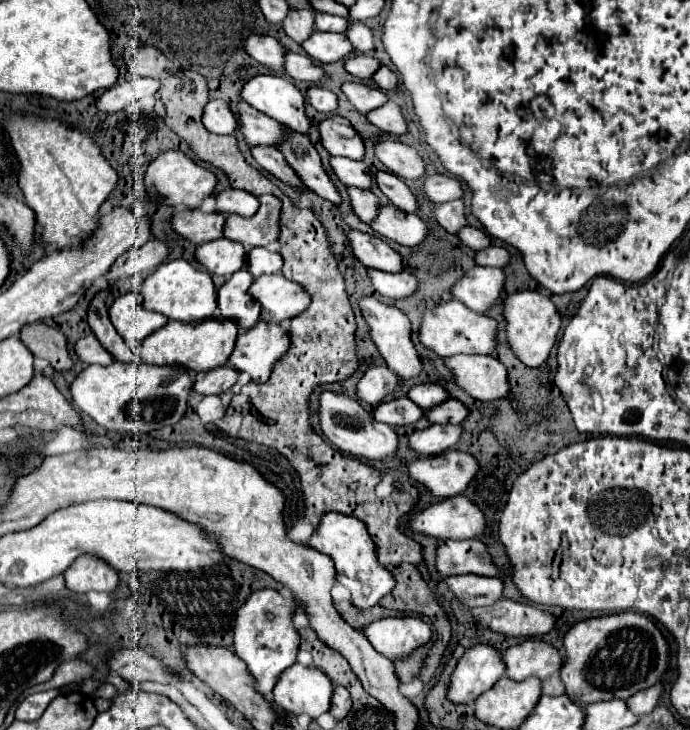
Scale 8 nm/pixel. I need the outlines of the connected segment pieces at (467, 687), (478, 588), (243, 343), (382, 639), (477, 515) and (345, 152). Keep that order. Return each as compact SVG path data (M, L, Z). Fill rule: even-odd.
M484 643L474 645L466 649L454 669L450 697L458 703L474 703L474 699L488 691L504 673L506 663L496 647Z
M452 575L446 577L446 583L454 591L460 603L468 607L494 605L504 593L502 577L484 577L484 575Z
M258 321L254 327L240 331L228 363L238 371L250 373L252 381L266 383L274 363L286 355L290 343L292 337L286 327Z
M384 617L366 625L366 639L388 659L410 657L432 639L432 629L420 617Z
M466 495L448 497L410 519L410 527L436 539L480 539L486 531L484 511Z
M340 115L328 117L320 123L318 129L320 129L322 145L330 151L330 155L364 159L364 141L346 117Z

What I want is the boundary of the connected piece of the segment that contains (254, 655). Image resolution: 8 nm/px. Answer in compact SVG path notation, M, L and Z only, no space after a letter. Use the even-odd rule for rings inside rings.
M258 589L236 613L234 623L234 651L248 665L250 673L256 677L256 689L272 699L272 689L280 679L282 671L296 663L300 633L294 627L296 603L292 597L284 597L276 589Z

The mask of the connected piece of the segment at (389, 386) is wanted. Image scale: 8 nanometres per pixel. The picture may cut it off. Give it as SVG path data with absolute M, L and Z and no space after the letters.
M370 367L364 377L358 381L358 397L370 405L376 405L386 399L388 391L394 391L400 383L400 377L388 367Z

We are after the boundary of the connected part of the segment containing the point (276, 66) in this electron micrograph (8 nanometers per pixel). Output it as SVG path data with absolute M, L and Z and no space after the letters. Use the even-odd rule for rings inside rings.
M250 35L246 39L244 47L252 59L256 59L264 67L268 67L272 73L286 75L284 63L286 63L288 49L280 41L276 41L274 37L268 37L268 35Z

